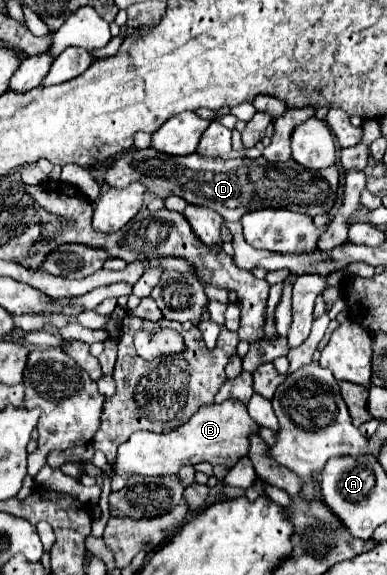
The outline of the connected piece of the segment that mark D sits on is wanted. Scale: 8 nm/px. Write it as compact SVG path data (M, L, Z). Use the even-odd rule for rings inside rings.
M154 148L130 150L122 154L106 172L106 182L114 188L126 188L132 182L142 182L148 192L158 198L172 194L184 198L188 204L200 204L216 210L224 220L240 220L246 212L262 208L286 208L308 216L330 212L338 192L338 170L336 166L310 172L298 162L288 160L284 164L272 164L260 158L204 158L200 154L170 156Z

